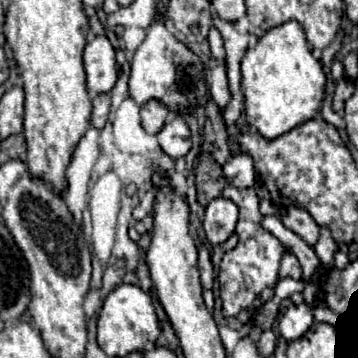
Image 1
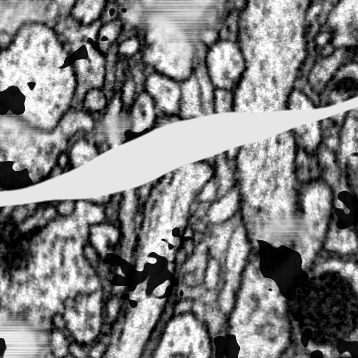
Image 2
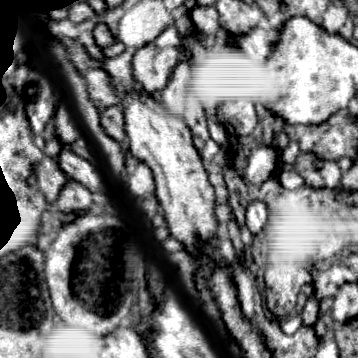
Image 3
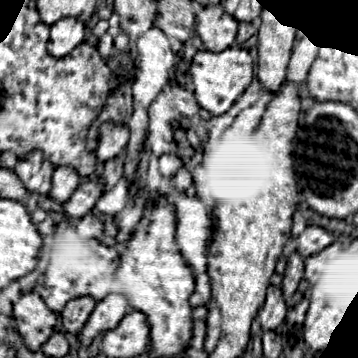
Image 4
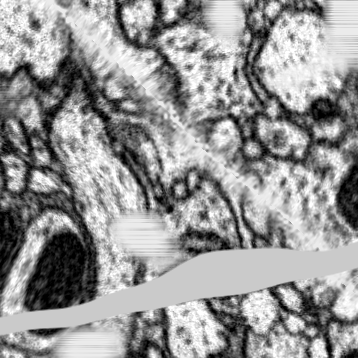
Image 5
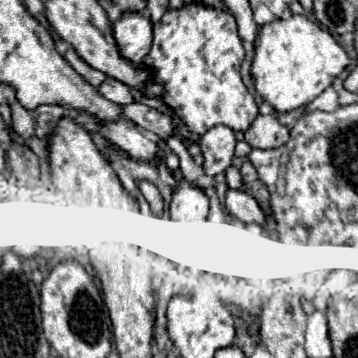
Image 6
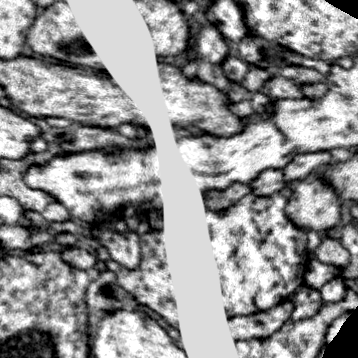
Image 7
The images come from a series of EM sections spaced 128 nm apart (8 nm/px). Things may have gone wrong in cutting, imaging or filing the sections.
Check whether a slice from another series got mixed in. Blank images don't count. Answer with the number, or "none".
none

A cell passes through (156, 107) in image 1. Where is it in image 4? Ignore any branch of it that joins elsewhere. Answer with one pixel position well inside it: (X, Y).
(107, 313)

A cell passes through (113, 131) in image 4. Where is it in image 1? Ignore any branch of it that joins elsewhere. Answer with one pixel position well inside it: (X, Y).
(221, 216)

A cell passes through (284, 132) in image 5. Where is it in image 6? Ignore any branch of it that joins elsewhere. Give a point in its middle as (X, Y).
(264, 132)

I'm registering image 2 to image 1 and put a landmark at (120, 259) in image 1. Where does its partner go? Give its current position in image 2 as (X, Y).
(195, 281)

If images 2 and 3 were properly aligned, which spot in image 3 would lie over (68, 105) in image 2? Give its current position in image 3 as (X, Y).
(274, 105)

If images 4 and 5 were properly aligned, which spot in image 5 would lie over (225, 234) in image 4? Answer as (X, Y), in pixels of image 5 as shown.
(109, 148)

